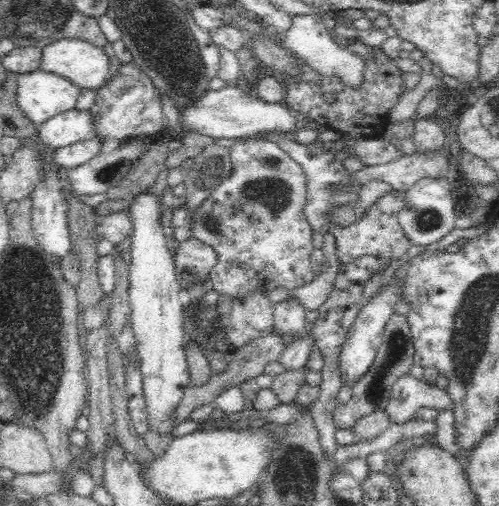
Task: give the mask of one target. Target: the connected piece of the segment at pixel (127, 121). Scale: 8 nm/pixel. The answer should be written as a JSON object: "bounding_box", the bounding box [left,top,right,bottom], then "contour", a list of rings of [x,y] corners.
{"bounding_box":[90,59,166,142],"contour":[[[131,59],[121,63],[113,76],[95,90],[95,103],[90,110],[95,124],[94,134],[101,140],[127,142],[132,138],[151,138],[166,126],[162,111],[162,96],[152,79]]]}

